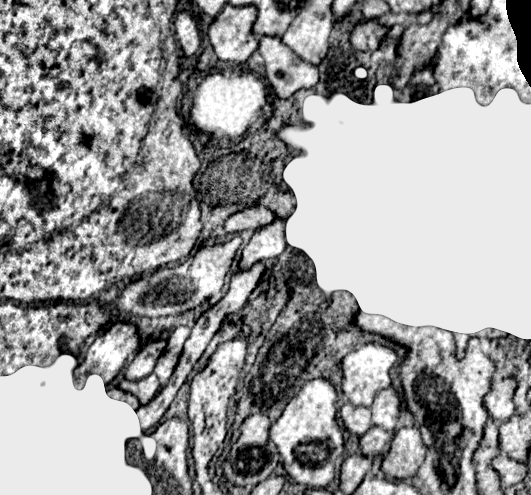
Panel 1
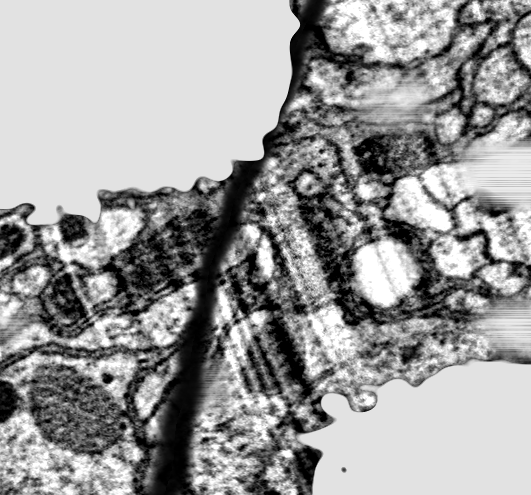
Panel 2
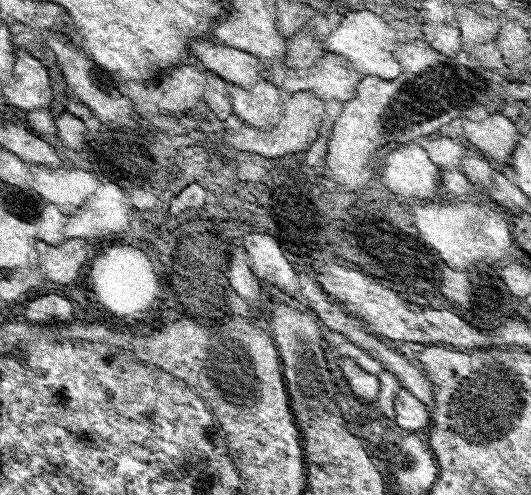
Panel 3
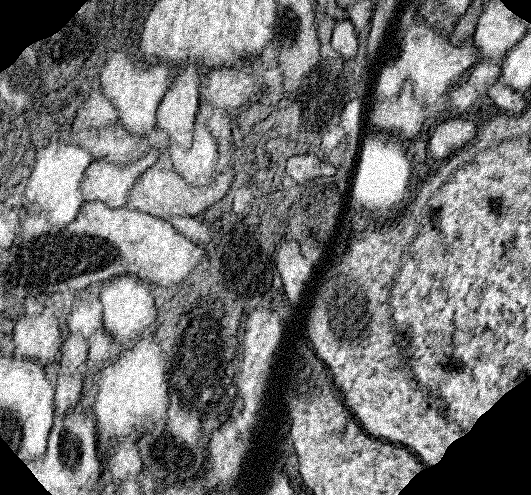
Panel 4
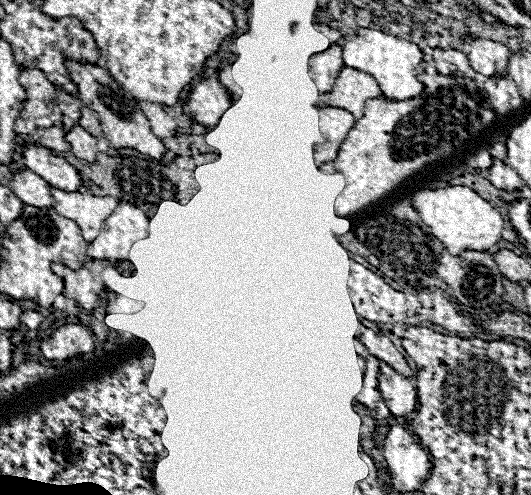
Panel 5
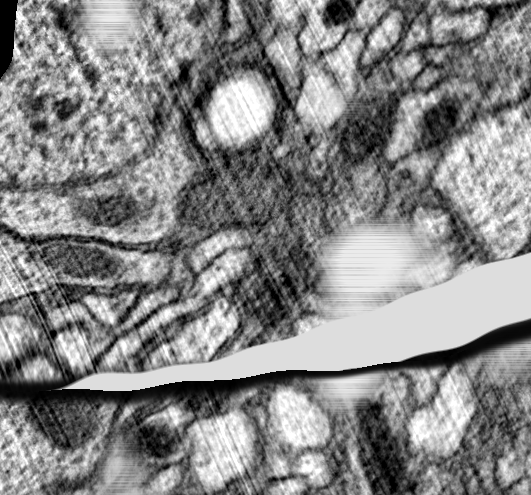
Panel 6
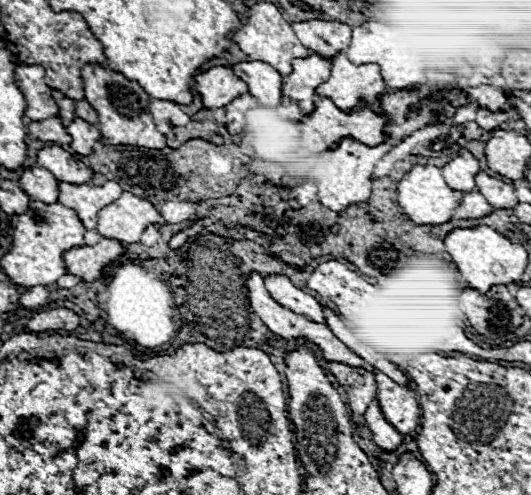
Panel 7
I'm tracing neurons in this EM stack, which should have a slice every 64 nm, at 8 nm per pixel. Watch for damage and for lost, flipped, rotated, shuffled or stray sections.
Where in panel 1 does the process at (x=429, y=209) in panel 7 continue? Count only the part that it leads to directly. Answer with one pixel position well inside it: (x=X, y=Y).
(x=365, y=370)

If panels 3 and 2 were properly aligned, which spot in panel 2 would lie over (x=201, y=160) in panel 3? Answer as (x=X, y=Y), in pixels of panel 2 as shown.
(x=301, y=152)

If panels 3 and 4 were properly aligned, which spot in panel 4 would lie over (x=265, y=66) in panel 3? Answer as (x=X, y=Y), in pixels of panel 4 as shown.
(x=158, y=125)

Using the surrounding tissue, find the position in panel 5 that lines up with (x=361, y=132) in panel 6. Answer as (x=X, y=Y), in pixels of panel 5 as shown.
(x=152, y=189)

